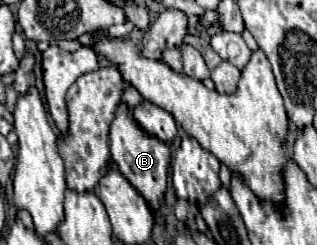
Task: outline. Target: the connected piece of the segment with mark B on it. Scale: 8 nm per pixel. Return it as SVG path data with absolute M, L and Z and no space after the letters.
M122 103L116 111L116 117L110 127L110 155L118 165L118 171L130 181L130 185L148 201L152 211L160 209L168 185L168 167L170 167L170 147L156 137L150 137L142 131L142 127L130 117L126 103Z

